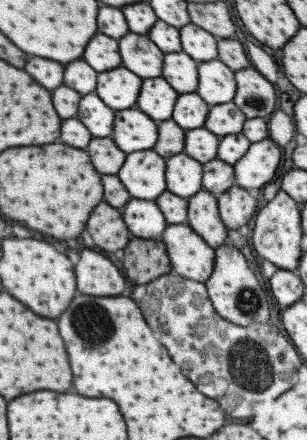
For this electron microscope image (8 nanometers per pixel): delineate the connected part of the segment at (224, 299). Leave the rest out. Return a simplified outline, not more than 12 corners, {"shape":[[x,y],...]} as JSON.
{"shape":[[221,244],[203,282],[213,309],[268,322],[268,296],[244,256]]}

